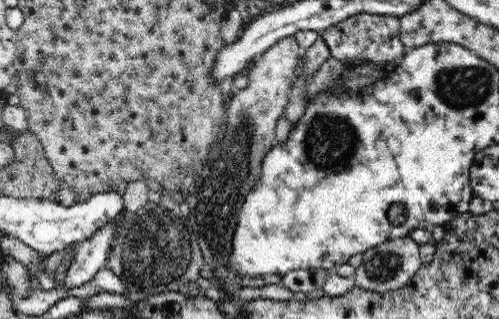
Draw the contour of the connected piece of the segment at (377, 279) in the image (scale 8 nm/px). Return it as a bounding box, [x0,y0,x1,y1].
[354,235,422,293]

